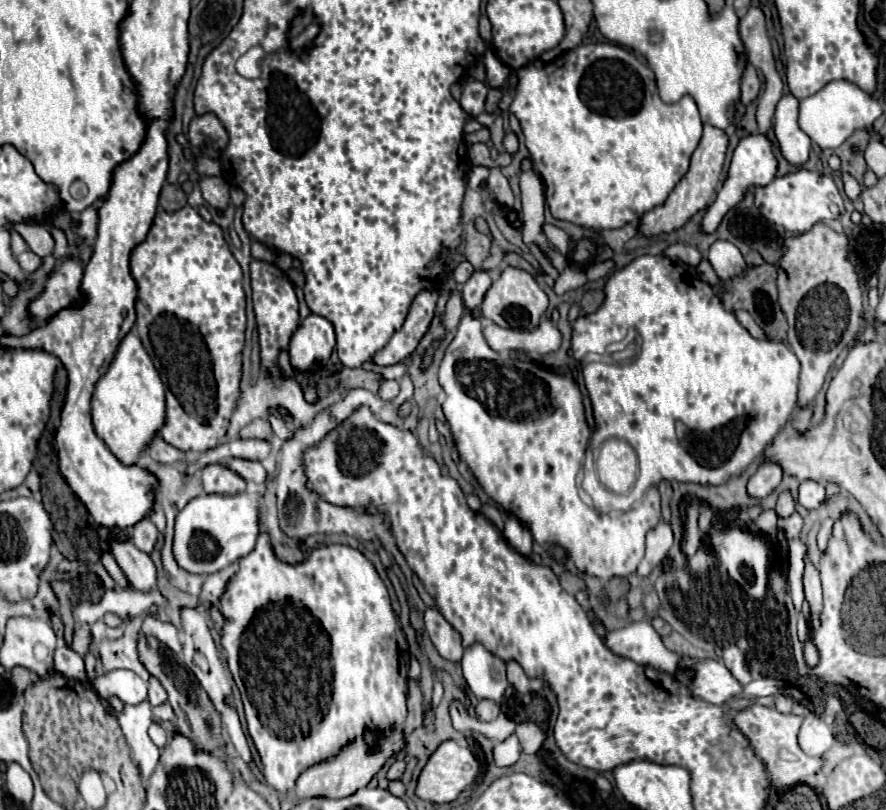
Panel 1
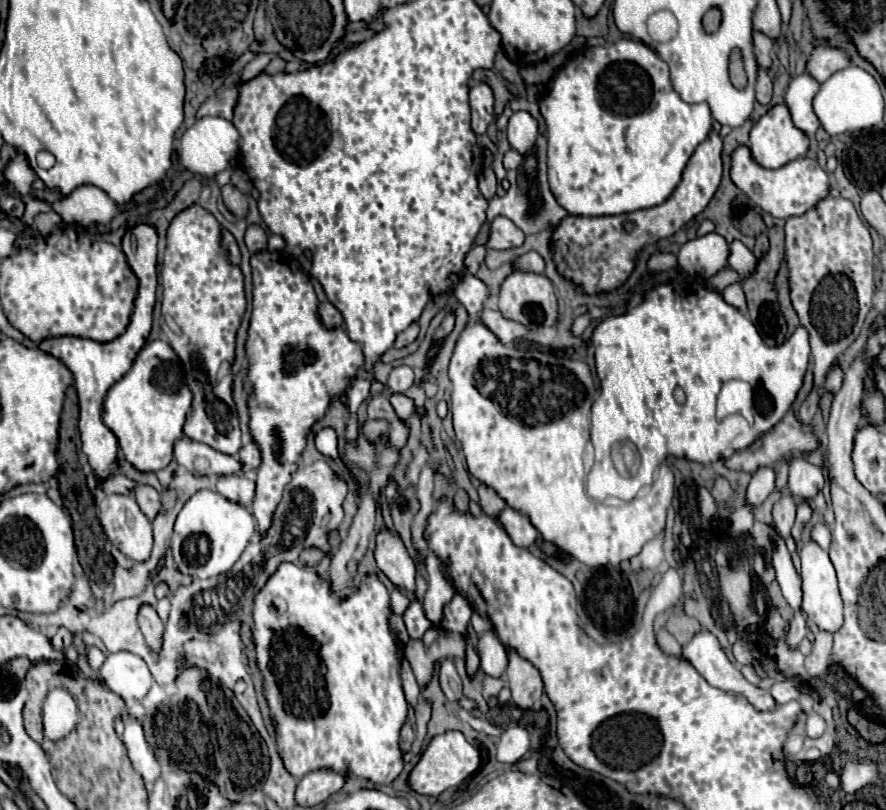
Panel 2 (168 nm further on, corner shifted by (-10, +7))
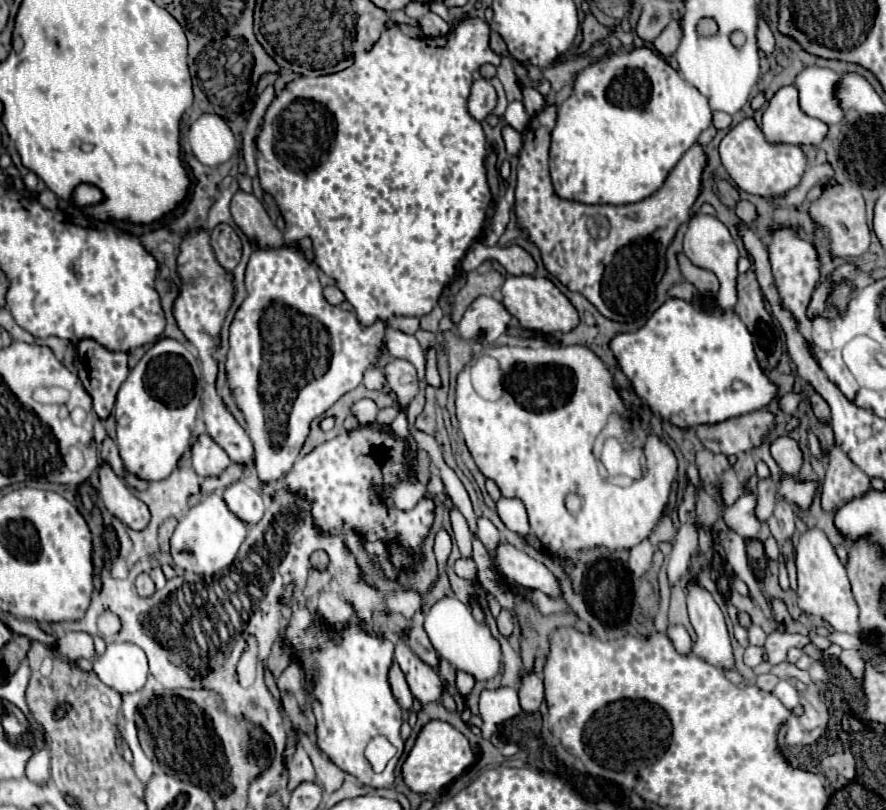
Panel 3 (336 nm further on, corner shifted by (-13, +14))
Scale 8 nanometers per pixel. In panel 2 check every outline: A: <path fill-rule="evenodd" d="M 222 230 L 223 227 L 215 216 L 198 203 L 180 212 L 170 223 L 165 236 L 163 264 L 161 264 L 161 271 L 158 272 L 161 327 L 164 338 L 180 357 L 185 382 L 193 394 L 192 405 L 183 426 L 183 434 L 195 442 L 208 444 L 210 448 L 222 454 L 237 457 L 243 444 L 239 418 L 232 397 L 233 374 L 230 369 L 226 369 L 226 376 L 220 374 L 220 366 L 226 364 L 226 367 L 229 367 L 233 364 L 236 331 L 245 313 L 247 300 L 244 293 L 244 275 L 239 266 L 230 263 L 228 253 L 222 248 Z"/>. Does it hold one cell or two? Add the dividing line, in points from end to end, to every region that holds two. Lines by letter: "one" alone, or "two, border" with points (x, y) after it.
A: one

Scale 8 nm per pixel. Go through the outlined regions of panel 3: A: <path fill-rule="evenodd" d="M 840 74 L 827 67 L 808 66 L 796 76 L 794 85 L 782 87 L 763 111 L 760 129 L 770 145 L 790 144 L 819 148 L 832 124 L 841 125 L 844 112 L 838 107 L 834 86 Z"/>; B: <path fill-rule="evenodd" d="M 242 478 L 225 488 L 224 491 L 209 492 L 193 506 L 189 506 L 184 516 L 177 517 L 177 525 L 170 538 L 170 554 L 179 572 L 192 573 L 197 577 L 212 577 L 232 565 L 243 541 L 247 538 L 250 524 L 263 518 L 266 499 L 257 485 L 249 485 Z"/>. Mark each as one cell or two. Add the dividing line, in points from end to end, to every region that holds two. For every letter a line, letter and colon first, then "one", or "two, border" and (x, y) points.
A: two, border (794, 85), (797, 91), (799, 107), (809, 116), (820, 119), (829, 126)
B: two, border (221, 491), (224, 502), (242, 520), (249, 524)

